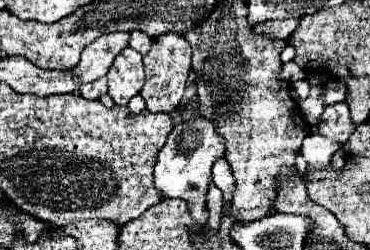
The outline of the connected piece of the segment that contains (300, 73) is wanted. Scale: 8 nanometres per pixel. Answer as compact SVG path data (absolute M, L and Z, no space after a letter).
M287 62L287 64L281 64L281 72L277 74L281 80L287 80L287 82L297 82L297 80L303 80L307 74L301 66L297 66L295 62Z

